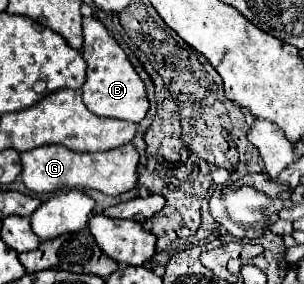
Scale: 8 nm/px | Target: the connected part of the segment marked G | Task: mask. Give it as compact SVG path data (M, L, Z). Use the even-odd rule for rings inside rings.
M133 143L103 153L73 153L63 145L43 145L21 153L21 179L33 193L53 193L65 189L97 189L105 195L121 195L137 183L139 153Z

